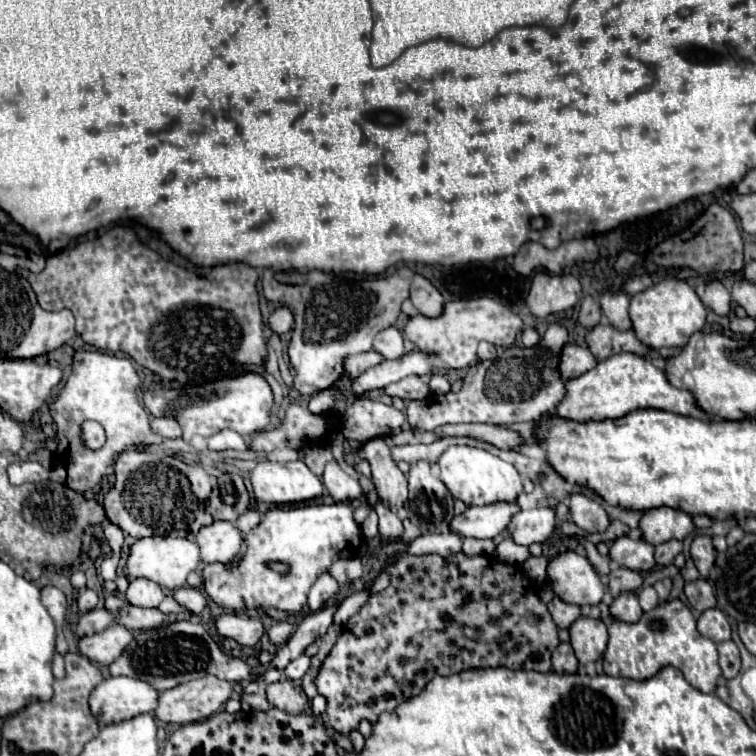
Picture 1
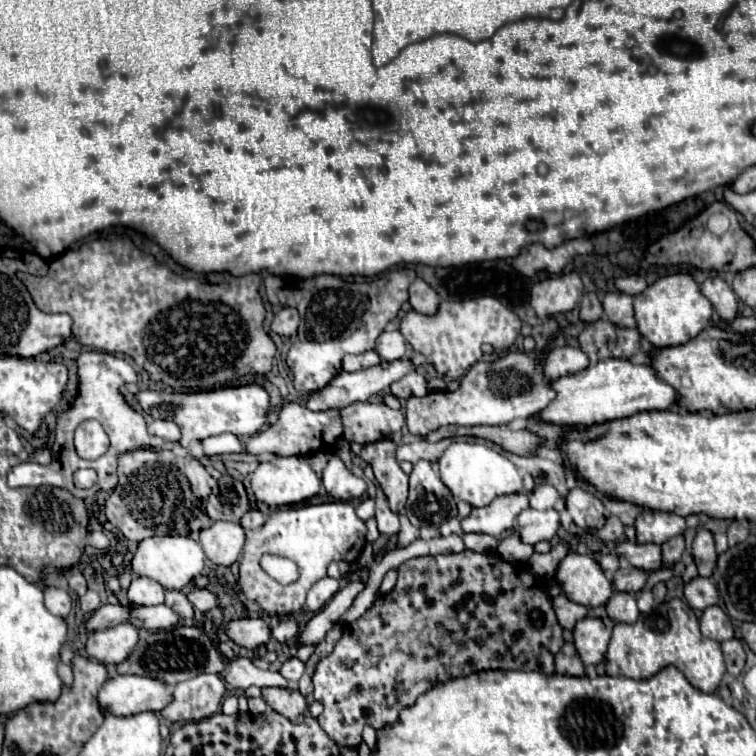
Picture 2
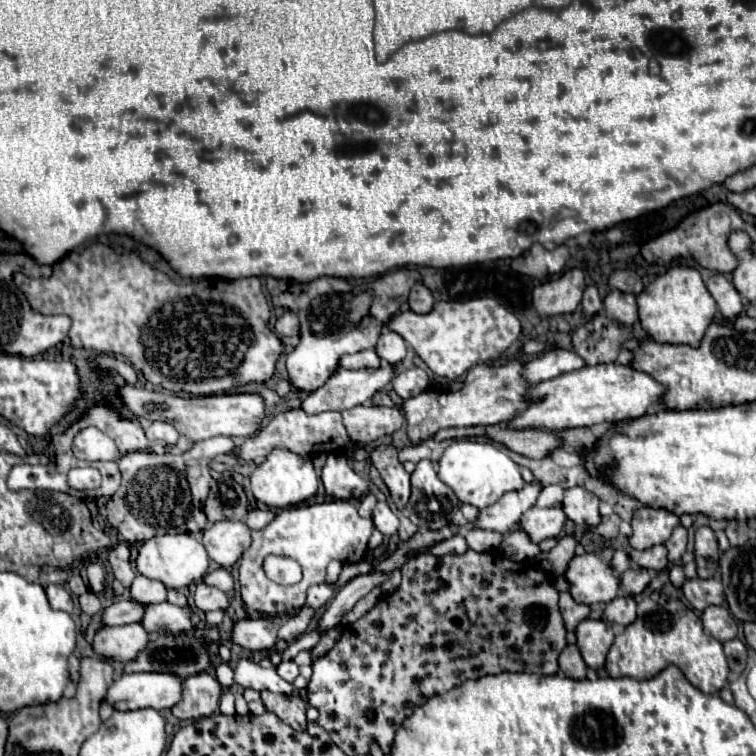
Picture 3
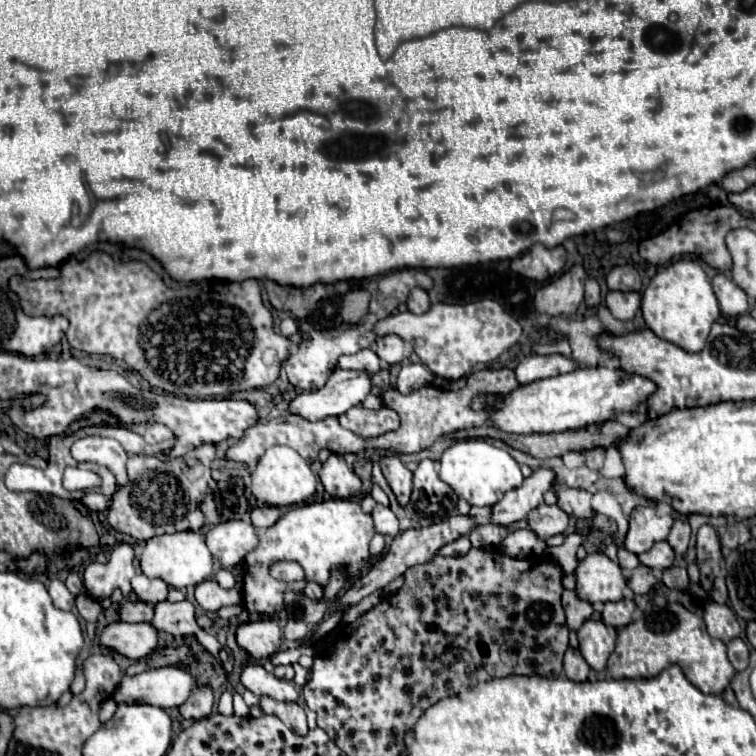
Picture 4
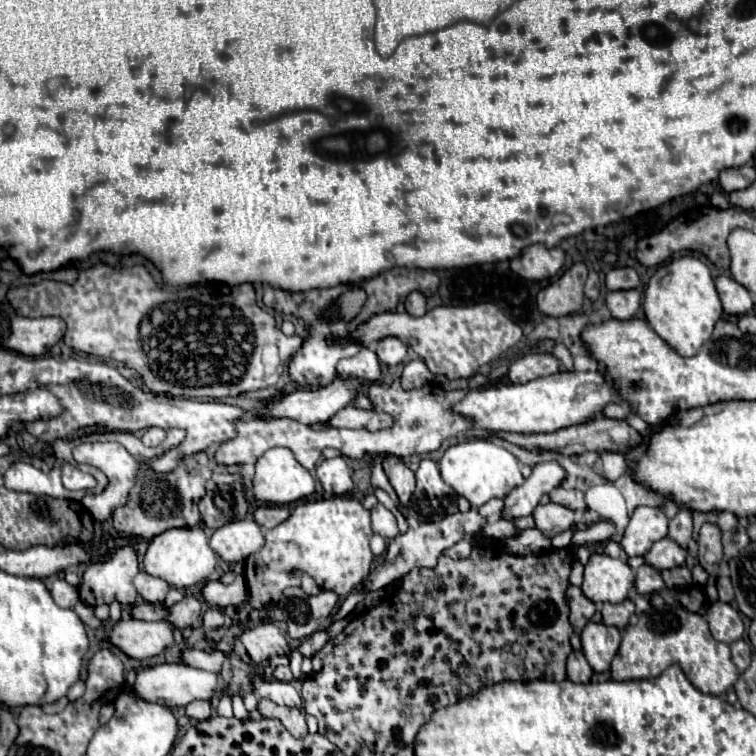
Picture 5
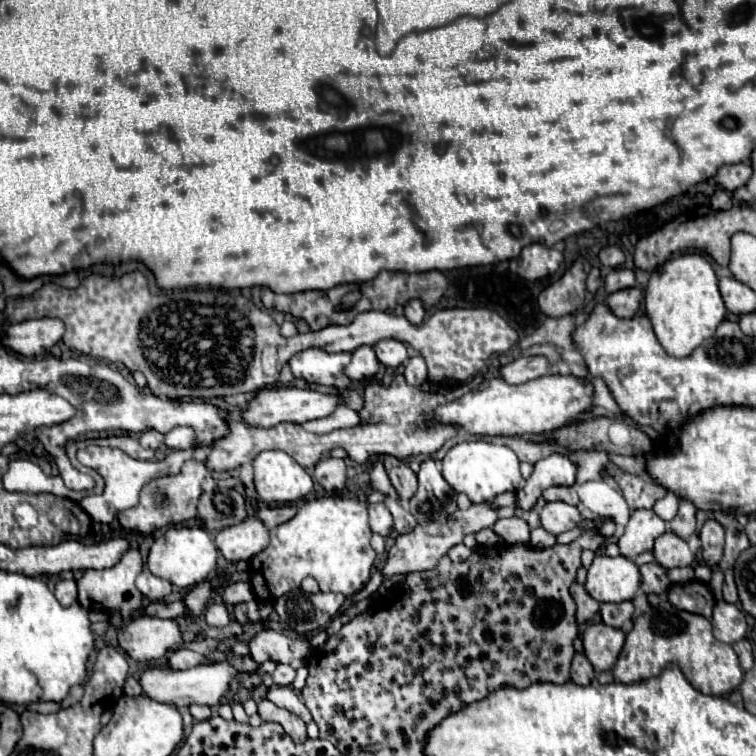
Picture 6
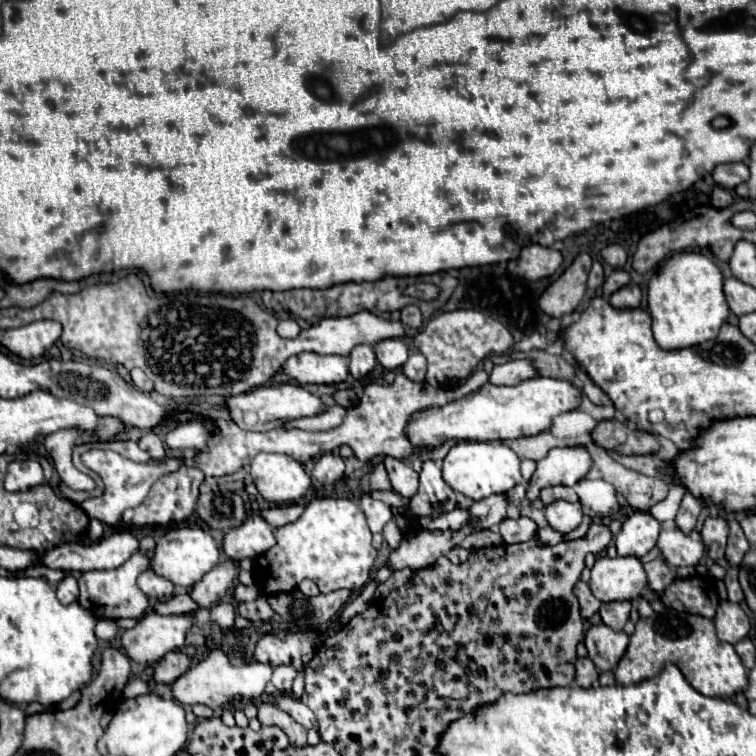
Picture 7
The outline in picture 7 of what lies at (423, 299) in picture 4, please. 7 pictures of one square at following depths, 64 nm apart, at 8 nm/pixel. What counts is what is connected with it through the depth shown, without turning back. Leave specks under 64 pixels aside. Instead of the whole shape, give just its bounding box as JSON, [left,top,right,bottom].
[400,304,422,328]

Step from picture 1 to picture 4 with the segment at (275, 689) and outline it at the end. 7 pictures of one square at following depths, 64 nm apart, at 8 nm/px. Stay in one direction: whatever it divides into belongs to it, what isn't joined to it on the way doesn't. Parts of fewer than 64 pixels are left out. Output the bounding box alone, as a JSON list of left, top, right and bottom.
[260,696,308,736]

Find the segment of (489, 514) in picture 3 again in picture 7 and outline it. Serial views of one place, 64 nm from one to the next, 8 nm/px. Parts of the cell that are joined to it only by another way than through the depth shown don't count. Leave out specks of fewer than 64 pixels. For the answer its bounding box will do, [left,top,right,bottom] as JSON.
[526,446,592,500]

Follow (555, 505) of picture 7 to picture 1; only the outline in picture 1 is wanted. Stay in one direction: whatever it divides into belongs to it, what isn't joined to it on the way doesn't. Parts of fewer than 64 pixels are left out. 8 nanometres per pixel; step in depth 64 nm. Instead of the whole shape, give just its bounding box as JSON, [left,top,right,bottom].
[508,508,556,546]

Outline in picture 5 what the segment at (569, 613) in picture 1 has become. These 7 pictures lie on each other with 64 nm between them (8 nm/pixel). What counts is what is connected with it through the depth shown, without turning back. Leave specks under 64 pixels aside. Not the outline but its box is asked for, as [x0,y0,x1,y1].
[568,586,596,632]

